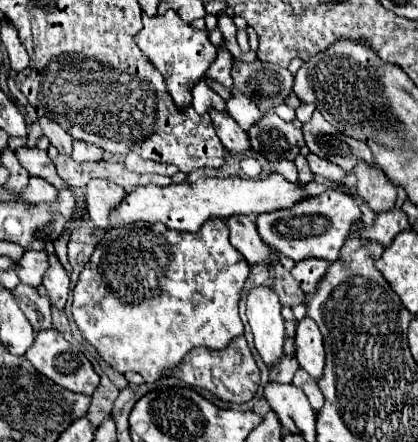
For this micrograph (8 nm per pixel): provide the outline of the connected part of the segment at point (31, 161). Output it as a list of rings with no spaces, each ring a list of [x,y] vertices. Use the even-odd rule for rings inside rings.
[[[18,148],[16,156],[20,160],[20,164],[30,172],[30,176],[40,176],[44,180],[48,180],[54,188],[62,190],[66,188],[66,182],[56,174],[56,168],[52,164],[52,160],[48,158],[48,154],[44,150],[30,150],[30,148]]]

